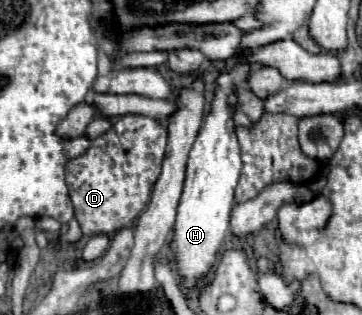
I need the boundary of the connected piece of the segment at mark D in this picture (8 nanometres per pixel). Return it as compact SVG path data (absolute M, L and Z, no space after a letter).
M126 114L116 118L108 132L92 140L82 156L66 162L66 184L84 236L118 232L140 216L160 174L166 140L166 128L154 118Z

